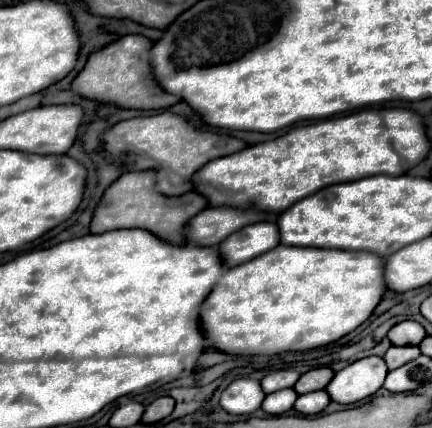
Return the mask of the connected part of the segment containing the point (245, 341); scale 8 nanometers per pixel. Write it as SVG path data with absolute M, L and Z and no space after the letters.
M280 245L248 263L228 269L202 303L200 321L204 323L208 341L224 353L274 355L282 351L304 351L352 333L374 313L384 293L384 259L376 253Z

